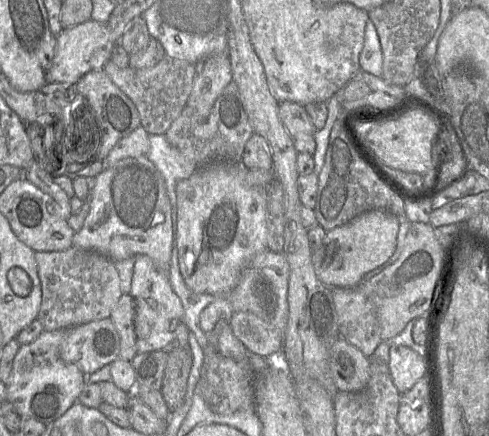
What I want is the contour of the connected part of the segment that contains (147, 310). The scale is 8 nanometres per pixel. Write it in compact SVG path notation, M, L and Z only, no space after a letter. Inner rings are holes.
M137 255L129 294L136 301L136 349L138 353L166 350L176 327L184 322L181 300L174 292L167 272L160 269L147 255Z

